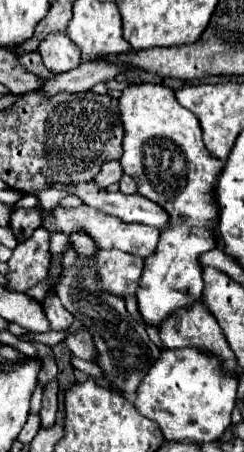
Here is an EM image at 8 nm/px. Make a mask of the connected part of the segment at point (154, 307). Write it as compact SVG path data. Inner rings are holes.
M136 84L128 86L122 92L120 98L120 114L122 114L122 124L124 124L124 154L120 158L124 172L134 178L138 192L146 196L148 200L156 202L162 206L168 216L170 224L166 230L160 232L158 246L152 256L144 258L144 270L142 278L138 282L138 312L146 324L160 326L174 310L178 308L188 308L190 304L198 302L204 290L204 280L202 280L202 264L200 264L200 254L216 248L216 222L218 222L218 204L216 204L216 194L214 194L214 182L218 174L224 168L224 162L218 158L212 158L212 154L206 150L202 142L202 128L198 118L186 110L184 106L178 104L174 98L174 92L166 86L160 84Z

